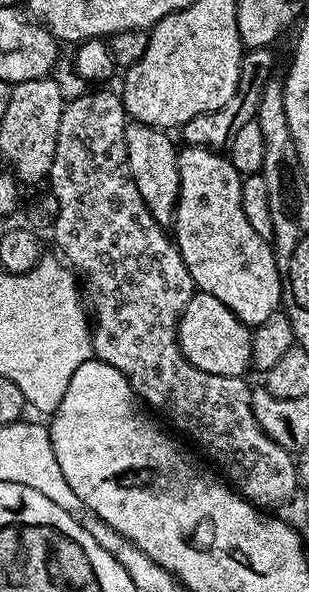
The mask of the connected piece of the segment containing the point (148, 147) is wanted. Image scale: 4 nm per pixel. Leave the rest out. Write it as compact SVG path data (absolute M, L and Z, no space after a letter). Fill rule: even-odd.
M131 121L126 128L126 155L132 180L143 197L145 206L152 213L152 218L169 227L173 223L175 206L179 198L178 148L169 138L165 129L156 126L143 126Z

